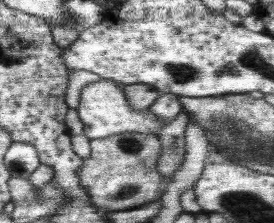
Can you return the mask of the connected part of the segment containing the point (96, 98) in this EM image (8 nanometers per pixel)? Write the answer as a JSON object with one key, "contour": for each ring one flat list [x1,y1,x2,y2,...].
{"contour":[[101,79,93,84,87,84,81,90,77,112,81,122,83,122,84,135,88,139,100,139,121,132,141,132,153,133,159,138,159,131,167,122,161,122,159,118,155,118,149,112,149,108,147,110,133,110,127,104,124,89,119,88,117,83,115,80]]}

